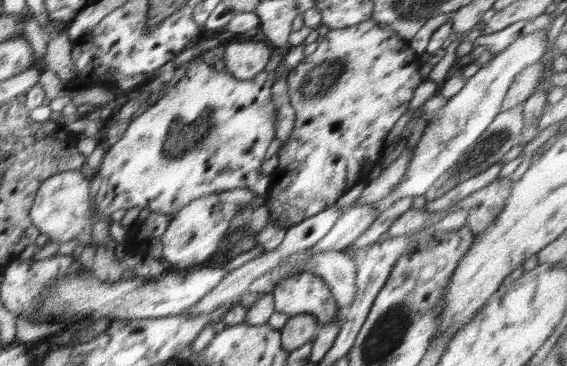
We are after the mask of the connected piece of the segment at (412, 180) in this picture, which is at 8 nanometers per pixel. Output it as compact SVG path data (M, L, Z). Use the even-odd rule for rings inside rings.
M548 28L536 30L517 38L484 64L476 75L468 78L466 85L462 87L461 91L458 91L457 95L443 101L438 111L431 116L422 138L416 143L416 149L410 157L410 162L399 184L386 197L373 202L374 208L378 212L384 212L395 201L403 197L415 198L424 195L445 171L448 171L458 162L458 159L465 156L465 152L469 150L470 146L476 144L476 140L480 138L482 132L500 114L504 96L508 94L508 89L512 86L516 75L543 57L549 30Z

